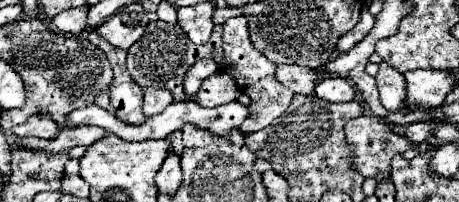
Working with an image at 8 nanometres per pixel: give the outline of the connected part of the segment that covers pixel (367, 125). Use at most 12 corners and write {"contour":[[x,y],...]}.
{"contour":[[370,111],[346,123],[354,169],[386,177],[410,145]]}

